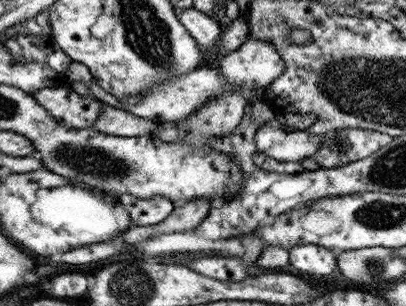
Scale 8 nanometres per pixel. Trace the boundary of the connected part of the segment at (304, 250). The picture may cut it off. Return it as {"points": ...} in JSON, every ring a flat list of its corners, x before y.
{"points":[[314,244,298,245,289,249,292,267,306,275,330,275,338,267,336,257,332,250]]}

